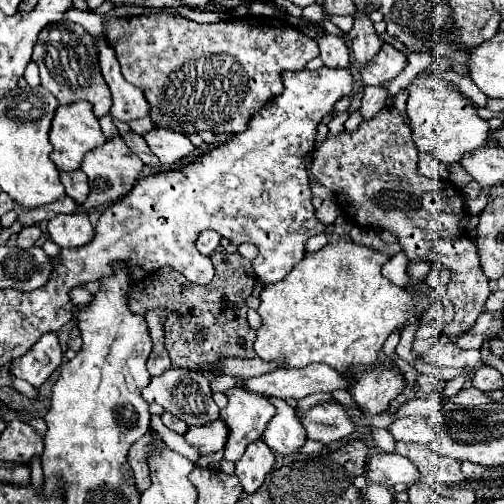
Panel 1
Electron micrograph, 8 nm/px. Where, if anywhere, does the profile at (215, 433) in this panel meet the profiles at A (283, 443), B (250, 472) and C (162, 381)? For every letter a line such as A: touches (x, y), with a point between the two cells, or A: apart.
A: apart
B: apart
C: touches (204, 424)

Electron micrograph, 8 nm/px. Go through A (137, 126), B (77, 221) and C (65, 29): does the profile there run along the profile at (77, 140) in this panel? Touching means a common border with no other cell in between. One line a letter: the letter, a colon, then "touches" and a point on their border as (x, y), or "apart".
A: apart
B: apart
C: touches (83, 101)

